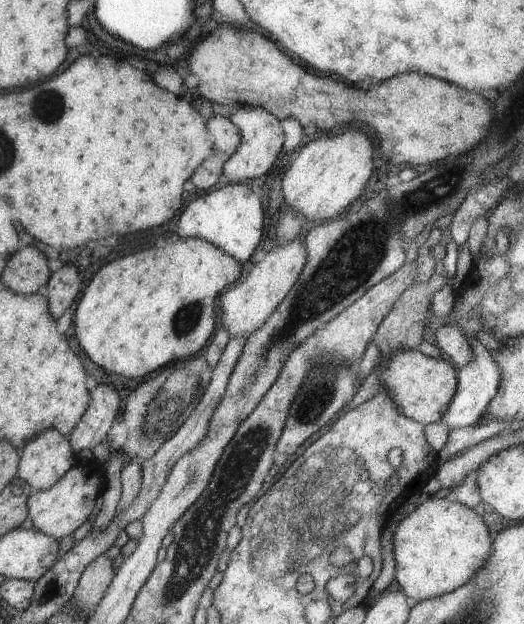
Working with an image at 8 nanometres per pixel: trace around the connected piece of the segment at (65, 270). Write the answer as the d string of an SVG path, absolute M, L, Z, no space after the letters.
M65 266L50 273L45 288L47 289L47 304L49 314L53 318L59 318L75 300L79 288L81 288L81 278L75 266Z

